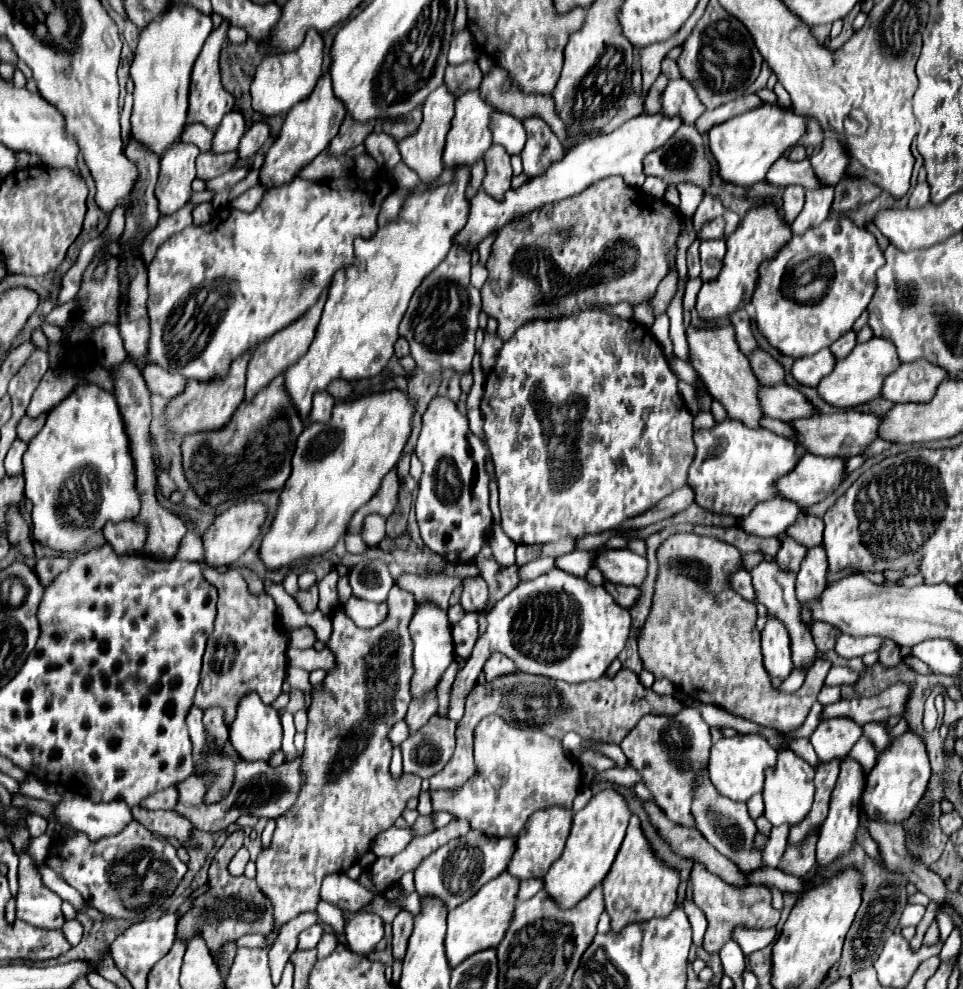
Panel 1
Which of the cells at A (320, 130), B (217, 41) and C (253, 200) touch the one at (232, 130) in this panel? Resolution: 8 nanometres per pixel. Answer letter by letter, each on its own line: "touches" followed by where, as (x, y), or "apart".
A: apart
B: touches (222, 119)
C: apart

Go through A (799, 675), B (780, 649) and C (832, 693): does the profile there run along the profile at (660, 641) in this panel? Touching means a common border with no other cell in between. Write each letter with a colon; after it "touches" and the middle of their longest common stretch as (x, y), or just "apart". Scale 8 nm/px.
A: touches (798, 689)
B: touches (762, 657)
C: touches (819, 692)

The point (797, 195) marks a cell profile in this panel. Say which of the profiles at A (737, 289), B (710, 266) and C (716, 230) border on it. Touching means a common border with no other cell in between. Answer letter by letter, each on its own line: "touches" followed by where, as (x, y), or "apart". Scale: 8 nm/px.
A: touches (783, 217)
B: apart
C: apart

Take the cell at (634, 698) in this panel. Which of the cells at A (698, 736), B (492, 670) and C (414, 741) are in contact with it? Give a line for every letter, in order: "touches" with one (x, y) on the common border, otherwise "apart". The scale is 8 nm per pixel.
A: touches (649, 714)
B: touches (501, 676)
C: touches (452, 753)

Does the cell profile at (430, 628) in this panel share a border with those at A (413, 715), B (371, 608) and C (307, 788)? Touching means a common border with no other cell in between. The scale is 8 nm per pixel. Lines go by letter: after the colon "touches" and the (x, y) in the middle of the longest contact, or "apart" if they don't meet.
A: touches (424, 696)
B: apart
C: touches (412, 651)

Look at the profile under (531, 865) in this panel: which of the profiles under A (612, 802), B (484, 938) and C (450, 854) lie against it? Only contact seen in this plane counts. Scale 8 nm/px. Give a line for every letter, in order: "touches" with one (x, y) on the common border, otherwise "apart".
A: touches (563, 848)
B: touches (512, 875)
C: touches (511, 854)

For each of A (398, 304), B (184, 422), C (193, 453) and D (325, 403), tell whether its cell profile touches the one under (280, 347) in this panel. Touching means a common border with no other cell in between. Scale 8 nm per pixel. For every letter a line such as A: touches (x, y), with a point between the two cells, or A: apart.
A: touches (313, 336)
B: touches (246, 377)
C: touches (263, 388)
D: apart

